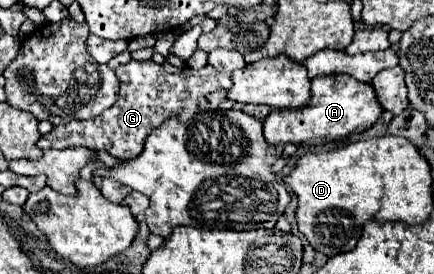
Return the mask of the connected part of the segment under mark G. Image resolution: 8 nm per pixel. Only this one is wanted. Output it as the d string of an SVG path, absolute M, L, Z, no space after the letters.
M130 61L116 67L114 73L120 81L120 95L110 109L100 113L96 119L54 127L50 133L40 137L38 147L66 149L82 145L88 149L104 149L118 159L132 159L142 153L146 137L166 119L178 115L182 121L186 121L198 111L208 111L210 103L206 95L219 88L228 90L232 86L231 73L218 72L210 65L205 65L200 70L184 67L178 73L166 73L164 67L156 65L154 61Z

